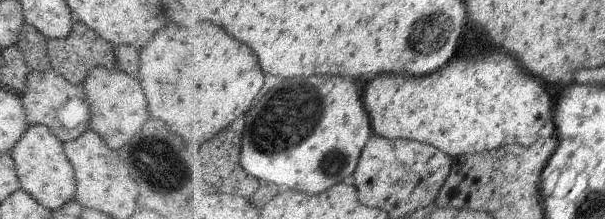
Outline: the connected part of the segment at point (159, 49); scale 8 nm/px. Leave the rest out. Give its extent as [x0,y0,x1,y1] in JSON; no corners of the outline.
[135,23,267,141]

